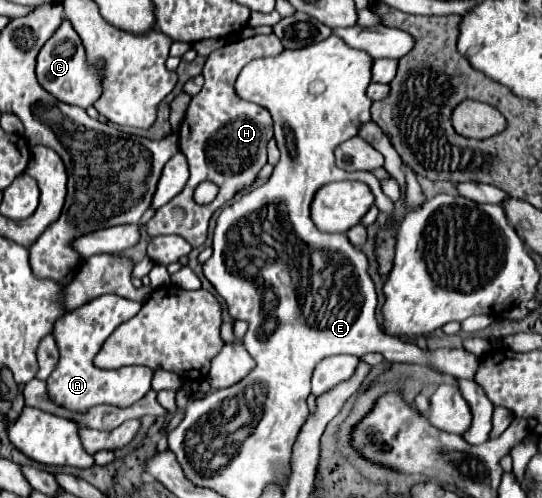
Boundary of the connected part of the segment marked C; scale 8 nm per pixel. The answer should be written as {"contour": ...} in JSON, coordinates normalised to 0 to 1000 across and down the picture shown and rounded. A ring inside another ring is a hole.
{"contour":[[[116,40],[116,48],[105,56],[105,64],[76,96],[76,104],[68,112],[68,161],[105,201],[116,201],[120,209],[146,213],[153,221],[183,201],[183,193],[186,193],[186,137],[175,141],[175,137],[161,133],[153,88],[127,40]]]}

